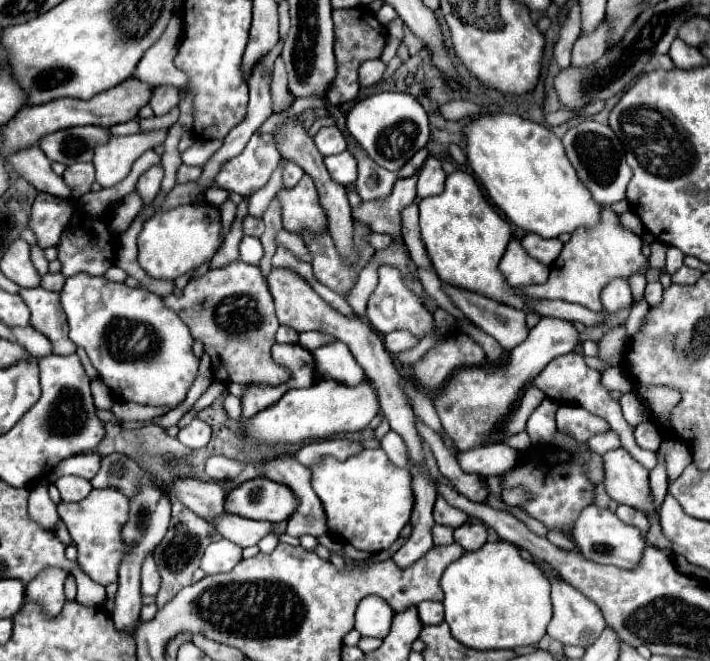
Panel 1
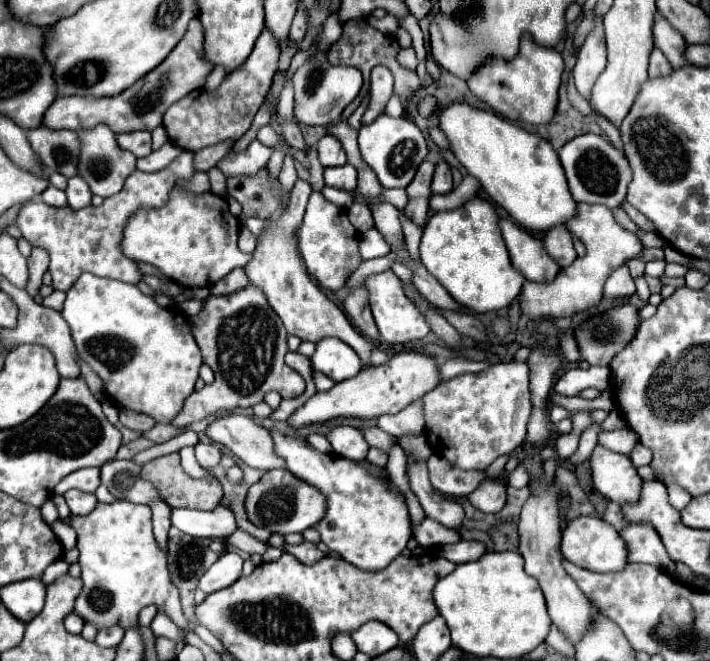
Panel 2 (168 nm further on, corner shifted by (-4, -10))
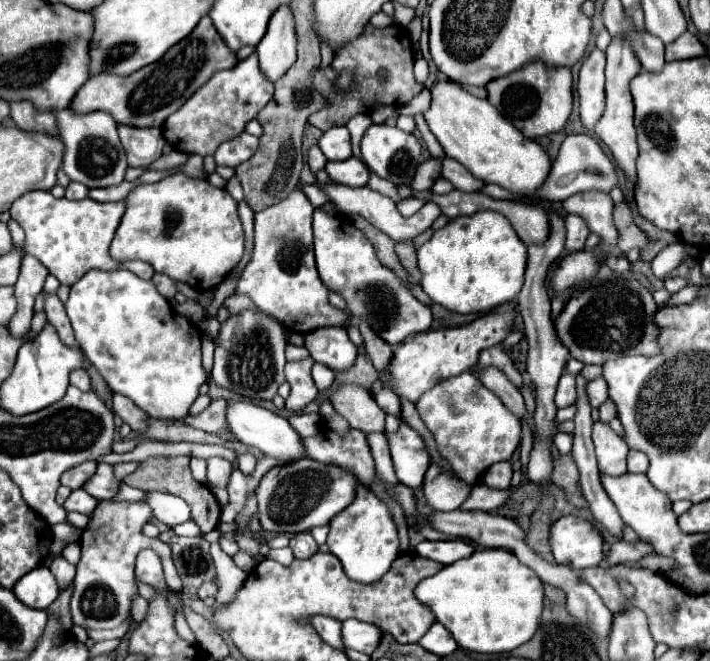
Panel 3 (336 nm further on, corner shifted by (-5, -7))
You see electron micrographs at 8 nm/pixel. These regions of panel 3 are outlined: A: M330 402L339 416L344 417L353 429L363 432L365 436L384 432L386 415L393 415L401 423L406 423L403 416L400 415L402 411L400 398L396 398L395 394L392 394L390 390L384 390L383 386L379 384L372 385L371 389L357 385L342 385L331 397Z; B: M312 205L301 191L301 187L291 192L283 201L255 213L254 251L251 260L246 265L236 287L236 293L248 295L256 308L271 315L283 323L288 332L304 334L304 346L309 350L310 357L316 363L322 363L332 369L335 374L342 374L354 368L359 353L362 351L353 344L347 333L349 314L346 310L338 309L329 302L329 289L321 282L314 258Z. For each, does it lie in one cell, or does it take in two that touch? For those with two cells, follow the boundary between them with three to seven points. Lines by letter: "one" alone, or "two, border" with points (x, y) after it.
A: two, border (369, 389), (376, 404), (386, 414)
B: two, border (344, 328), (342, 326), (321, 326), (304, 334)

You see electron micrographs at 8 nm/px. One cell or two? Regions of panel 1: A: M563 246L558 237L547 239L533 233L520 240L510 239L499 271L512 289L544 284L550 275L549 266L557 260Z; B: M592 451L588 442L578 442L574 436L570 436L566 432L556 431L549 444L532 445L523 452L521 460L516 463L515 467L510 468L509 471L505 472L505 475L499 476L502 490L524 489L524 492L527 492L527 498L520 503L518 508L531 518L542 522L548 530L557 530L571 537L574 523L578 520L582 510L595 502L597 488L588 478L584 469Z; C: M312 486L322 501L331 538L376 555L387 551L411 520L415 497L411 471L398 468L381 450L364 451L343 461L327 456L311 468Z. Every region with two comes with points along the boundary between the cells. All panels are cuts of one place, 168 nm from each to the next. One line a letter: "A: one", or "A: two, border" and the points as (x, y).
A: two, border (519, 240), (521, 247), (528, 254), (548, 266)
B: one
C: one

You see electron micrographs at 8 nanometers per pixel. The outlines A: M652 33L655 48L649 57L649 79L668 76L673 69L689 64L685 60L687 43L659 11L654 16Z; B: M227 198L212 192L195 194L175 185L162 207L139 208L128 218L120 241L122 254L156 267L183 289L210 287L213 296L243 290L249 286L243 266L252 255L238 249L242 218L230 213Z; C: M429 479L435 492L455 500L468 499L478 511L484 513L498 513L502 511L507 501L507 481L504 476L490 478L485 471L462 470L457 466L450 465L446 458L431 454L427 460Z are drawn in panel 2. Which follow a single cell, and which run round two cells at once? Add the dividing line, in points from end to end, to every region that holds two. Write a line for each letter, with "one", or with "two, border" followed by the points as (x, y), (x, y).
A: two, border (655, 47), (661, 51), (672, 69)
B: two, border (242, 267), (235, 267), (210, 287)
C: two, border (486, 476), (477, 488), (467, 498)

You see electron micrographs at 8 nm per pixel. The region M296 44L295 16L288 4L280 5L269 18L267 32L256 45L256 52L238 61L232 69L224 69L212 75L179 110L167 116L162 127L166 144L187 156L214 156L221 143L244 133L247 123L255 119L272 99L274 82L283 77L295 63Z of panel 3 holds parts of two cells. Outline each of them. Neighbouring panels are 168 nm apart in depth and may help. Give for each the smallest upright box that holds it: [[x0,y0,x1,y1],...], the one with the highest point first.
[[256,4,296,82],[162,52,274,156]]

